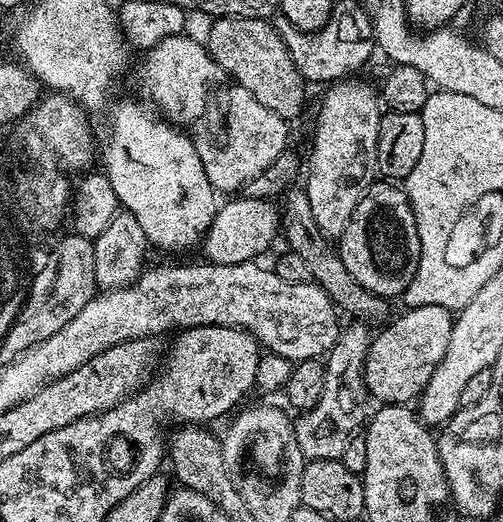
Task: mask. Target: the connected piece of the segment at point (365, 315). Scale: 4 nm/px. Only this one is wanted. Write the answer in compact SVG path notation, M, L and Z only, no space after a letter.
M293 186L283 193L278 204L282 221L282 236L288 239L287 251L298 254L302 262L306 262L308 275L332 300L333 305L338 306L341 313L349 312L349 317L360 322L384 322L389 319L389 301L383 296L375 296L370 290L358 286L354 278L350 278L350 270L342 266L340 253L334 247L333 241L322 230L318 230L318 222L314 222L314 213L310 211L310 198L303 187Z

